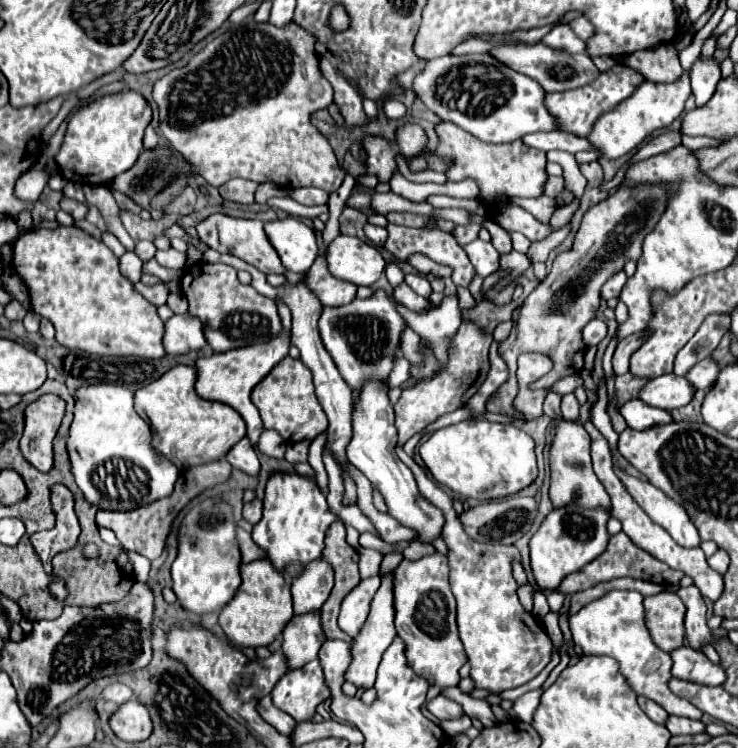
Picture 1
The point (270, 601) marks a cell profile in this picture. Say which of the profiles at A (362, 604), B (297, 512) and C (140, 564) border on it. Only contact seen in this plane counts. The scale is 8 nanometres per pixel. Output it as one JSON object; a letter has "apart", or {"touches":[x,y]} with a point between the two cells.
{"A":"apart","B":{"touches":[273,566]},"C":"apart"}

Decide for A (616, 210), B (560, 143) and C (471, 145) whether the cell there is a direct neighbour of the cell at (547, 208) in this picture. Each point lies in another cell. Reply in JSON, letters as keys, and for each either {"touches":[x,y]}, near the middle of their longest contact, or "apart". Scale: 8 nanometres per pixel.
{"A":"apart","B":"apart","C":{"touches":[525,196]}}

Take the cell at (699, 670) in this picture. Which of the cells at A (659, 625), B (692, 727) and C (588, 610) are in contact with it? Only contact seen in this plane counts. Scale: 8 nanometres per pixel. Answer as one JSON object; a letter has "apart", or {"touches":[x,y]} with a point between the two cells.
{"A":{"touches":[677,647]},"B":"apart","C":{"touches":[671,664]}}

